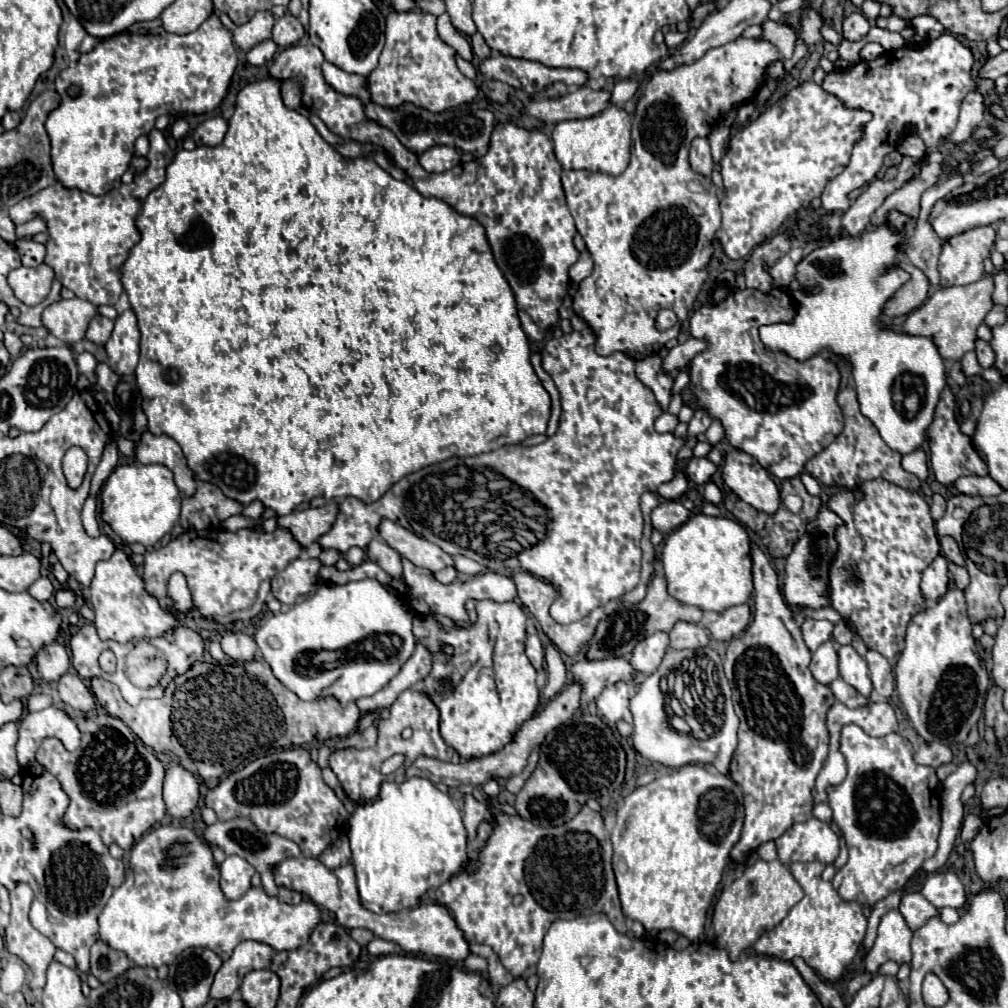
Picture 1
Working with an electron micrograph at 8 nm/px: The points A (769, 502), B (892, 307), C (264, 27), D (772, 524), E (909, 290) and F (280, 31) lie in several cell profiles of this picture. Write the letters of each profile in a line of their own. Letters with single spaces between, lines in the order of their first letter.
A
B E
C
D
F

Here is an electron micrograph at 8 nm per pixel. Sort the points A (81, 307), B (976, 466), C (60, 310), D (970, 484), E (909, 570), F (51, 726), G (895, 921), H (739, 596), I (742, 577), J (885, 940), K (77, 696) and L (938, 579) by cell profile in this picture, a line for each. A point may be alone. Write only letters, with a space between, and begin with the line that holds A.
A C
B
D
E
F
G J
H I
K
L

